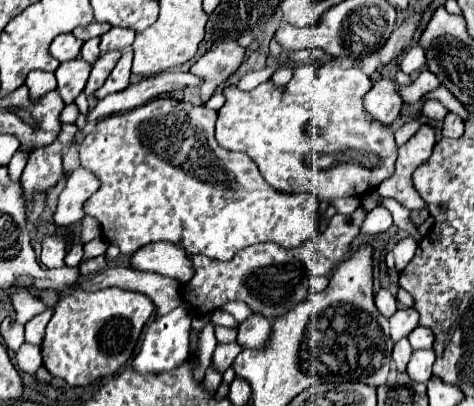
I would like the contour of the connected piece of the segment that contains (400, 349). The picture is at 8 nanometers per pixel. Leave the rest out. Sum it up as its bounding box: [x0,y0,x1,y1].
[392,339,412,371]

